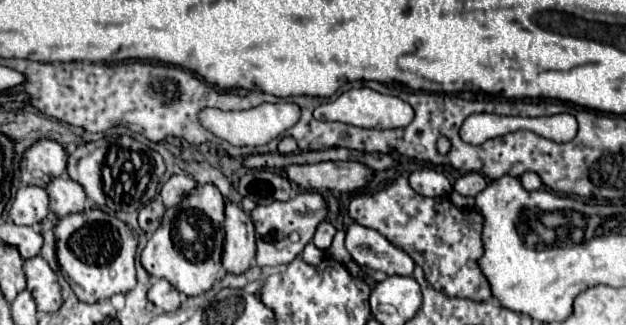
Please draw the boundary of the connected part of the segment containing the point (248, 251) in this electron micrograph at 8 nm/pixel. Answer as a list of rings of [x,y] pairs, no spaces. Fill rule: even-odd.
[[[226,203],[226,237],[222,251],[222,265],[228,273],[244,273],[256,255],[254,243],[254,225],[250,217],[240,209],[240,205]]]

